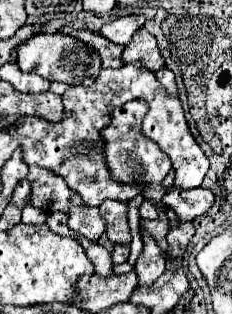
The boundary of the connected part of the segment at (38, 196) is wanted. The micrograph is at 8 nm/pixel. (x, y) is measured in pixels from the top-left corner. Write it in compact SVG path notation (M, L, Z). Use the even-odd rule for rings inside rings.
M30 167L28 181L32 183L32 199L30 203L42 211L64 211L72 205L84 205L78 193L72 193L68 185L64 185L62 177L40 167Z

